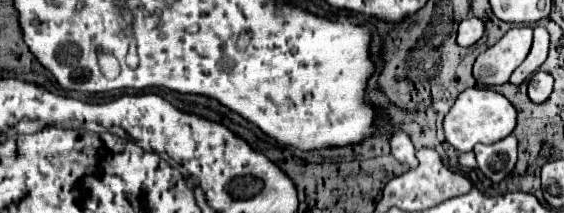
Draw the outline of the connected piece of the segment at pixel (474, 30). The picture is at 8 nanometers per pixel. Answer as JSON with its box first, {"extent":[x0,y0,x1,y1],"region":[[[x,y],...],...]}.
{"extent":[456,16,484,48],"region":[[[468,16],[458,26],[458,38],[456,38],[456,42],[458,42],[458,46],[464,46],[466,48],[466,46],[476,44],[482,38],[482,34],[484,34],[482,20],[478,20],[474,16]]]}

